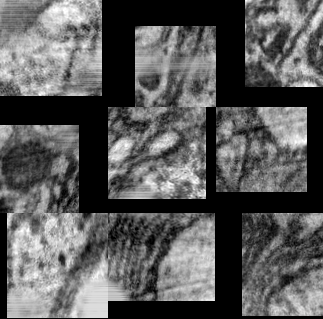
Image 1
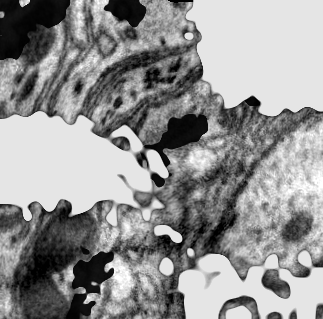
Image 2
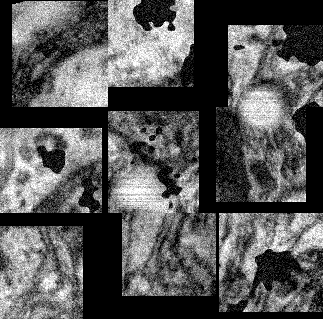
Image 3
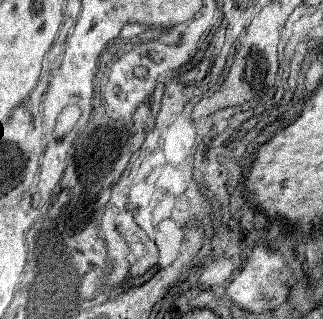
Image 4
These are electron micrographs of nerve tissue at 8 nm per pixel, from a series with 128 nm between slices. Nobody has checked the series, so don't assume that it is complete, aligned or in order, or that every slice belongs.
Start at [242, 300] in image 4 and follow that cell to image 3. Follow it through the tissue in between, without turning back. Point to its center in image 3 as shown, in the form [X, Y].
[112, 156]

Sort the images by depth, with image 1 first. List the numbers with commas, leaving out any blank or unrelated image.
1, 3, 4, 2

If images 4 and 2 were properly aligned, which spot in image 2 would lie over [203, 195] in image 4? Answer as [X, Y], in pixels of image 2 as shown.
[197, 226]

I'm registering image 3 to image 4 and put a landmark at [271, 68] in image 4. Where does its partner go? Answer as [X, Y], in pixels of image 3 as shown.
[316, 271]

